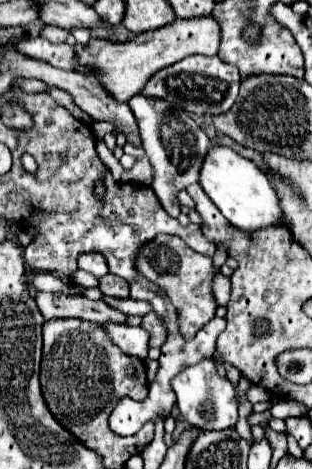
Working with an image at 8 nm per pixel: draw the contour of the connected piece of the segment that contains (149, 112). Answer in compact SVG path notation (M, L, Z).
M137 94L129 100L129 106L137 118L145 154L149 156L153 170L155 170L155 180L153 180L151 188L155 190L165 212L169 216L177 218L181 214L181 204L177 200L177 194L183 188L187 188L189 184L199 182L201 160L205 158L205 152L211 146L209 138L187 112L173 110L171 104L165 100L153 100L153 98L145 98L145 96Z

